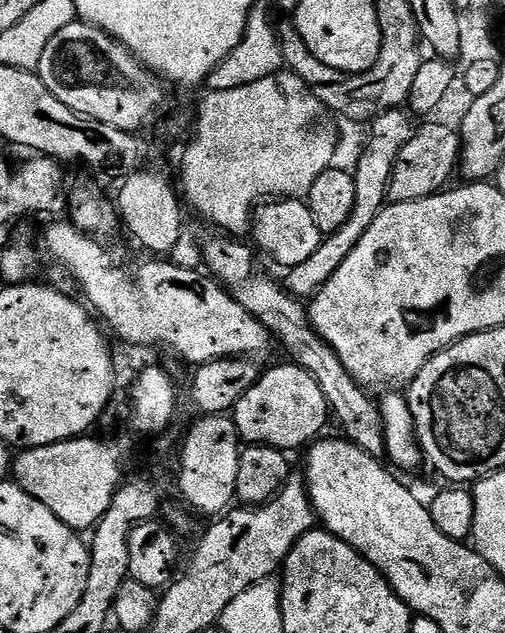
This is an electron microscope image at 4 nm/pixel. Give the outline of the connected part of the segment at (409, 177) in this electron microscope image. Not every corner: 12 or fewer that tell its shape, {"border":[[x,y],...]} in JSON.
{"border":[[429,120],[403,144],[390,203],[440,194],[459,170],[461,136]]}

